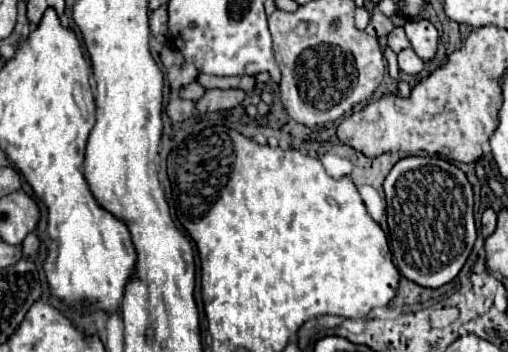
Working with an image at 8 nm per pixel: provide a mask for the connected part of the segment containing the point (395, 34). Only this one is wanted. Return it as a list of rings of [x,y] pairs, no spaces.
[[[396,27],[396,29],[388,35],[388,45],[392,47],[394,53],[400,53],[402,49],[408,49],[408,47],[410,47],[408,37],[404,35],[404,29],[402,29],[402,27]]]

